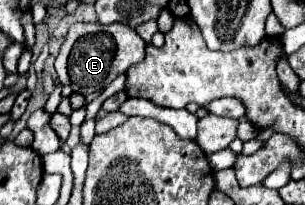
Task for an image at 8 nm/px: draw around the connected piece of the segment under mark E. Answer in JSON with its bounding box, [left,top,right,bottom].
[56,23,146,97]

